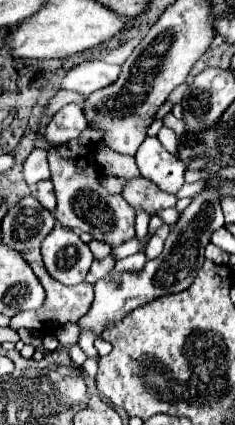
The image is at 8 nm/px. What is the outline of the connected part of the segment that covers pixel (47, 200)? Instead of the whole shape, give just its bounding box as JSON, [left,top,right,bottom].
[36,180,56,210]

